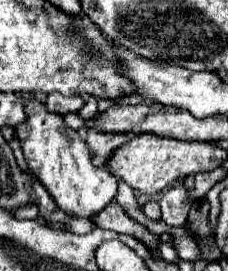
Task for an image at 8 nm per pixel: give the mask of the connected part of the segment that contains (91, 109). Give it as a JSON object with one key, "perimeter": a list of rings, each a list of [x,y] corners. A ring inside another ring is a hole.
{"perimeter":[[[88,97],[88,99],[86,99],[86,103],[82,105],[82,109],[78,111],[78,115],[80,115],[84,121],[94,119],[98,113],[100,113],[100,107],[98,107],[98,101],[96,101],[94,97]]]}

